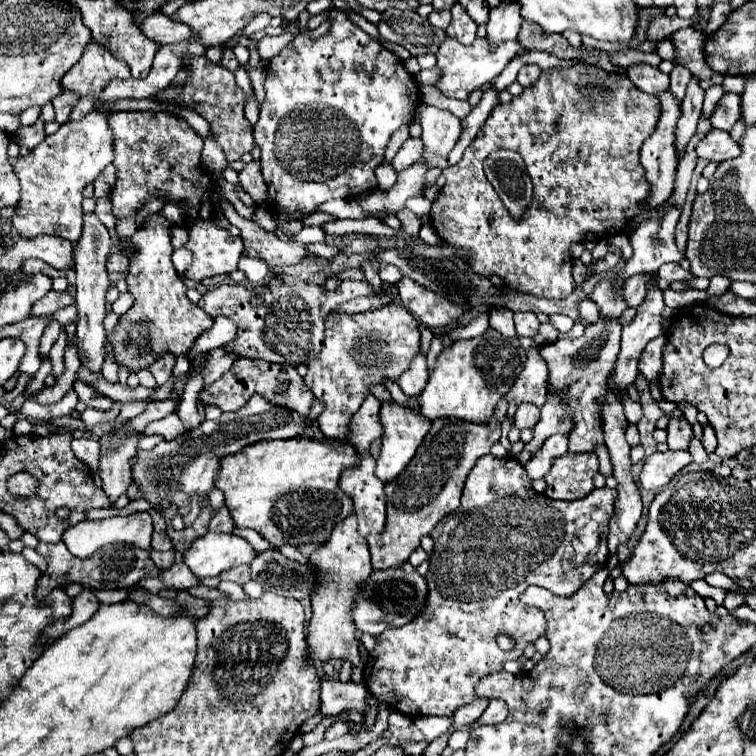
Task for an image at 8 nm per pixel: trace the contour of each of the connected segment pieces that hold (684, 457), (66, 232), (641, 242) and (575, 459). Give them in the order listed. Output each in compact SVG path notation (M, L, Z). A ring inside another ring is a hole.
M685 450L673 452L655 452L653 456L645 458L643 462L643 470L641 470L641 486L647 490L657 490L663 488L671 482L671 478L683 470L685 466L689 466L693 462L691 454Z
M101 110L89 112L79 122L63 124L53 136L47 136L27 156L17 158L13 172L21 182L21 200L13 216L13 226L23 238L51 234L77 242L83 228L83 188L113 162L111 152L111 128L107 128L109 114Z
M667 206L663 214L641 222L629 234L633 256L627 260L621 280L641 272L657 272L661 264L683 260L684 254L675 246L675 224L679 214L681 210L677 206Z
M567 452L555 460L551 472L545 476L547 492L551 500L579 500L585 498L595 486L593 476L599 472L595 454L571 454Z

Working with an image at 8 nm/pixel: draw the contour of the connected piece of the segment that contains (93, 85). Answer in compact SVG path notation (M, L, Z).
M89 44L81 60L63 76L61 86L77 94L79 98L83 96L99 98L111 80L127 78L131 78L127 64L117 62L105 48L95 48L95 44Z

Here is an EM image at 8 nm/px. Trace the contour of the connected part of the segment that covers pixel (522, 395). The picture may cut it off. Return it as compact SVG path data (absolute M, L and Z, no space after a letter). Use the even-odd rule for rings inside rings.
M533 348L527 352L525 368L511 386L511 392L507 392L505 400L517 406L527 402L541 408L545 402L545 394L547 394L547 364L543 364L539 348Z

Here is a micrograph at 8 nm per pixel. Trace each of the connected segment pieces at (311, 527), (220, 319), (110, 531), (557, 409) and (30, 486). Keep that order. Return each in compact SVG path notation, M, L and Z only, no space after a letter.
M287 438L287 440L263 440L255 442L221 460L215 486L225 494L225 506L237 528L257 530L273 548L283 544L323 544L333 526L353 512L353 500L341 492L339 476L345 466L357 464L357 452L351 444L341 444L327 438Z
M217 316L215 322L213 322L213 326L197 338L197 342L195 342L189 358L197 356L197 354L203 354L203 352L209 352L209 350L215 350L215 348L219 348L219 346L225 346L225 344L229 344L235 336L237 336L237 326L235 326L235 322L227 320L227 316Z
M139 512L139 514L131 514L131 516L115 516L115 518L105 518L105 520L83 520L77 526L69 526L63 536L61 542L65 542L65 546L69 548L71 554L75 554L77 558L89 558L93 556L99 548L107 546L107 544L117 544L117 542L125 542L125 544L133 544L137 548L143 548L151 554L153 562L165 570L175 562L173 552L155 552L151 548L151 534L153 534L153 522L149 512Z
M547 396L545 406L541 408L541 420L533 428L533 438L525 444L525 450L533 454L549 436L571 432L571 416L567 416L567 408L559 404L559 396Z
M19 472L11 478L9 478L7 487L11 494L17 494L19 498L29 498L29 496L33 496L37 490L39 484L37 484L37 480L35 478L31 478L31 474L27 474L27 472Z

